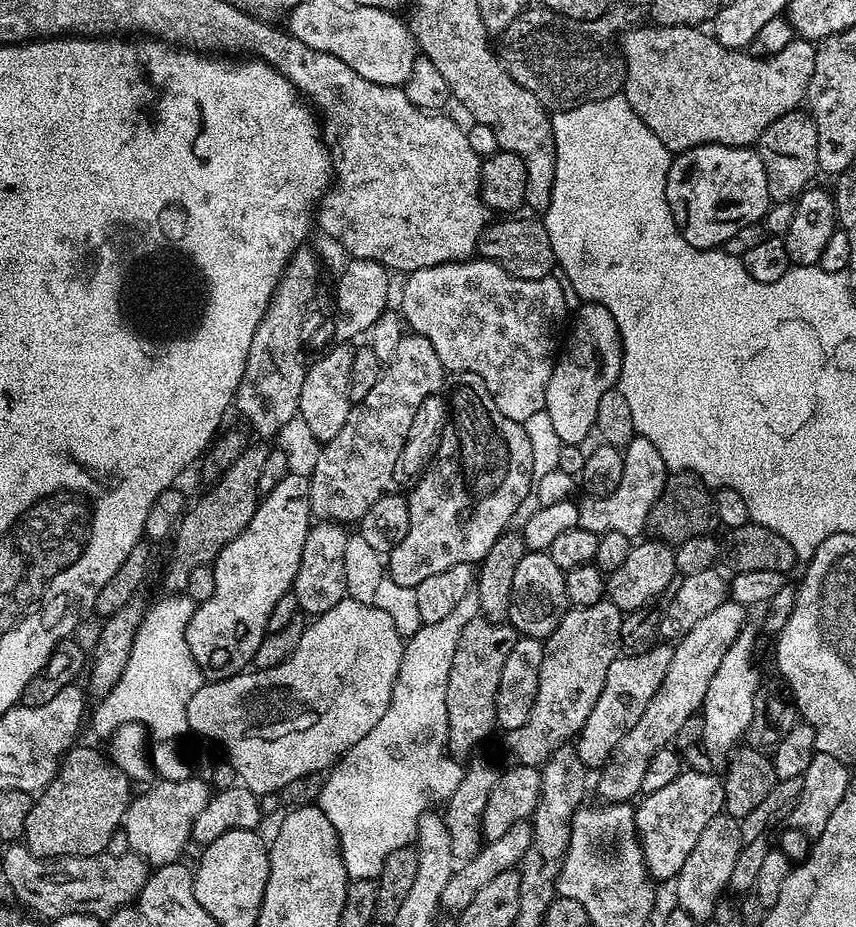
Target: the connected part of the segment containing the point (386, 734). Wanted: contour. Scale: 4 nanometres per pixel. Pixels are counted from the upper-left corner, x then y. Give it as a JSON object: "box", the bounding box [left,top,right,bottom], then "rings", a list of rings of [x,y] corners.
{"box":[318,590,480,880],"rings":[[[475,590],[466,594],[454,611],[442,622],[421,624],[417,632],[407,637],[402,666],[394,682],[394,694],[386,714],[378,718],[374,730],[362,738],[362,742],[344,753],[327,773],[320,791],[318,806],[330,818],[336,836],[340,840],[340,853],[352,880],[376,880],[382,866],[394,850],[409,847],[416,839],[416,827],[422,814],[433,806],[446,802],[458,782],[462,782],[465,765],[453,758],[448,751],[448,719],[446,718],[446,682],[450,678],[450,666],[454,662],[454,650],[458,650],[458,638],[475,616],[480,615],[480,603]]]}

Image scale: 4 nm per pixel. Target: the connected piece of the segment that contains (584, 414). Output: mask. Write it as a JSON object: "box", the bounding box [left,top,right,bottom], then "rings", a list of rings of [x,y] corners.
{"box":[544,303,622,445],"rings":[[[581,303],[575,309],[576,321],[572,324],[572,333],[562,344],[562,351],[557,355],[556,365],[552,367],[550,382],[546,386],[546,402],[544,411],[550,414],[550,423],[558,433],[561,445],[583,445],[583,440],[593,435],[598,414],[598,402],[606,390],[617,387],[622,366],[622,346],[620,345],[620,331],[606,306],[601,304]]]}

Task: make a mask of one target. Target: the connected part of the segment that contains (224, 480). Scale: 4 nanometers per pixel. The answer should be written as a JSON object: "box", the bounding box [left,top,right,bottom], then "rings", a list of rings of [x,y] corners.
{"box":[164,442,269,594],"rings":[[[258,442],[249,443],[248,449],[222,474],[222,478],[207,489],[208,493],[189,507],[180,517],[174,535],[171,537],[172,553],[168,556],[168,565],[164,568],[164,584],[167,591],[180,594],[185,591],[190,582],[190,573],[203,564],[211,565],[216,556],[231,540],[238,538],[242,530],[254,518],[256,505],[260,503],[262,495],[259,490],[259,479],[262,477],[262,466],[269,454],[269,445]]]}

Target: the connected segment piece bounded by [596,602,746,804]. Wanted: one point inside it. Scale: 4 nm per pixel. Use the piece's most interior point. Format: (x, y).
(694, 658)

